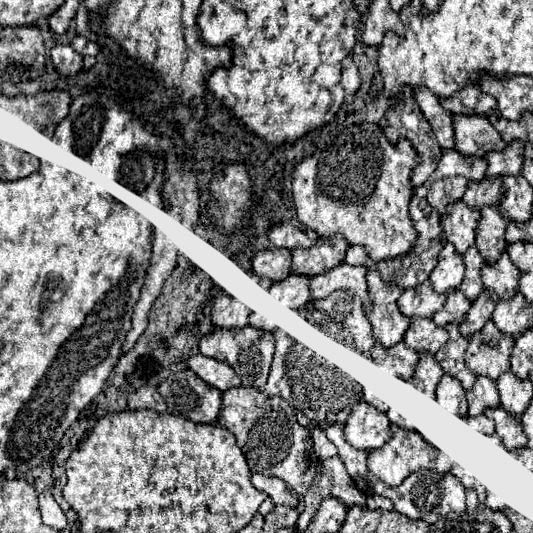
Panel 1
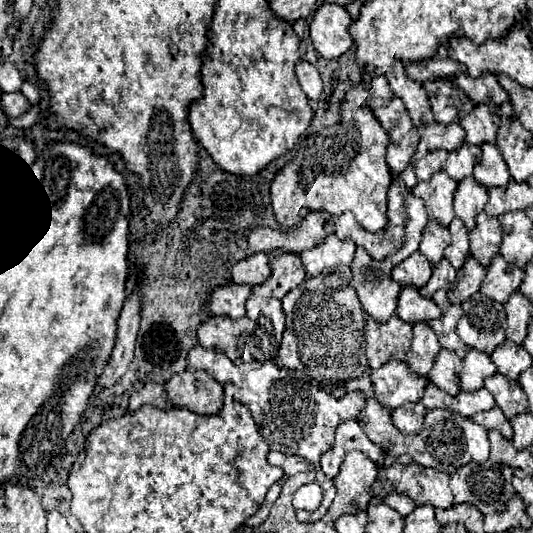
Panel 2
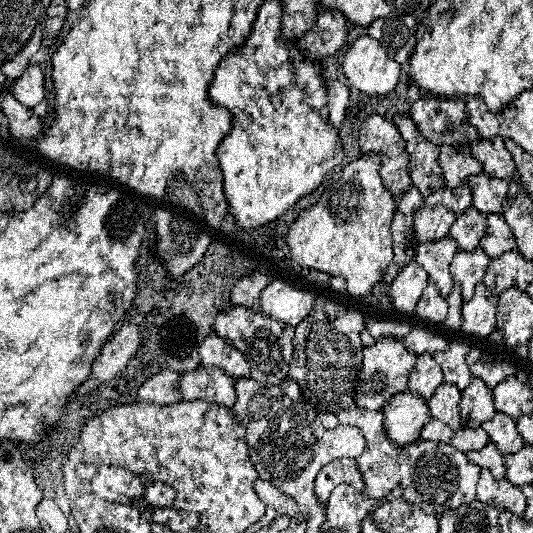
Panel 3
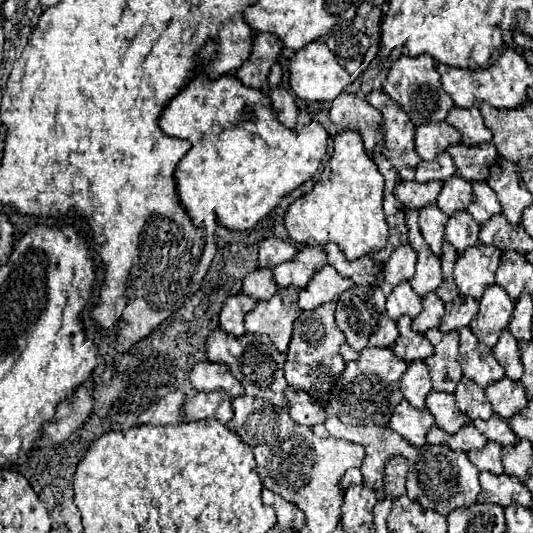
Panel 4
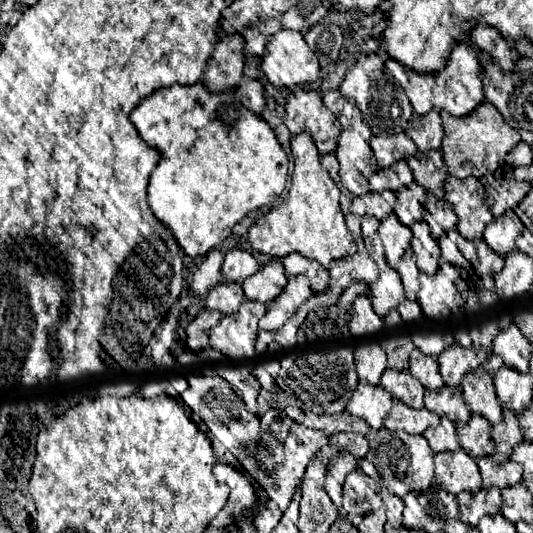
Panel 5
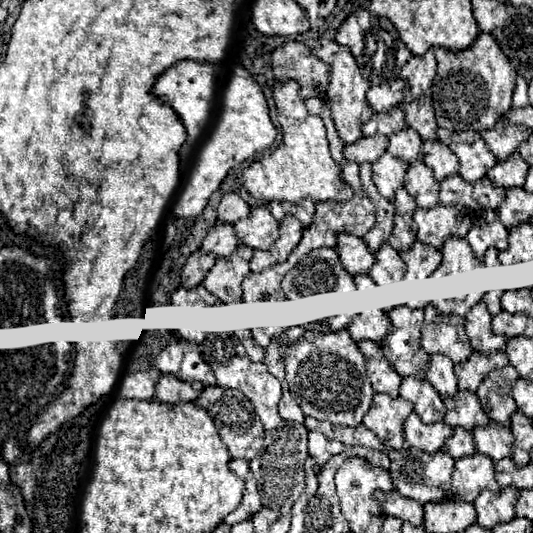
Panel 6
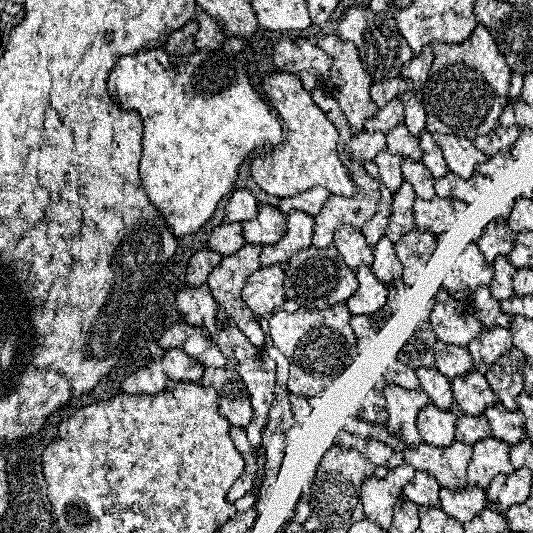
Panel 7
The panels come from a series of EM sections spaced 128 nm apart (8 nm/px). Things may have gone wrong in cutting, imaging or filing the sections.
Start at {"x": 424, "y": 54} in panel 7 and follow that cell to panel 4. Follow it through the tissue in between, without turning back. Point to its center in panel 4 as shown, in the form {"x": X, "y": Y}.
{"x": 468, "y": 122}

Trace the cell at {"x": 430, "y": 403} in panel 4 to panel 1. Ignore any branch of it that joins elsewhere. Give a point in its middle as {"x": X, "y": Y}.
{"x": 450, "y": 396}

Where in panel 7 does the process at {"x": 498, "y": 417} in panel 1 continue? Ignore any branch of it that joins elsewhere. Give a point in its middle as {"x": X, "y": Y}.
{"x": 472, "y": 393}

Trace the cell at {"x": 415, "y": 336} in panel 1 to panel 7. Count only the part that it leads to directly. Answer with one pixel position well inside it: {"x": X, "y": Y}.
{"x": 372, "y": 296}

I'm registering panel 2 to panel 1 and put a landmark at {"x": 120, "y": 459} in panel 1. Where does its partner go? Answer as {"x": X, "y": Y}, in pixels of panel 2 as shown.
{"x": 124, "y": 470}

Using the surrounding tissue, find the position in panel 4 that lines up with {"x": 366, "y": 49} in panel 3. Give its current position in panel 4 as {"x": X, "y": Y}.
{"x": 320, "y": 58}

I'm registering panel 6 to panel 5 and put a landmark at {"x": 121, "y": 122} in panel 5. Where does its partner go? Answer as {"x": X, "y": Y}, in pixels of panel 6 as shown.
{"x": 155, "y": 83}

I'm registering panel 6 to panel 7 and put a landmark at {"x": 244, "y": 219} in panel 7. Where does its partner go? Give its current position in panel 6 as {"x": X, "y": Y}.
{"x": 236, "y": 218}

